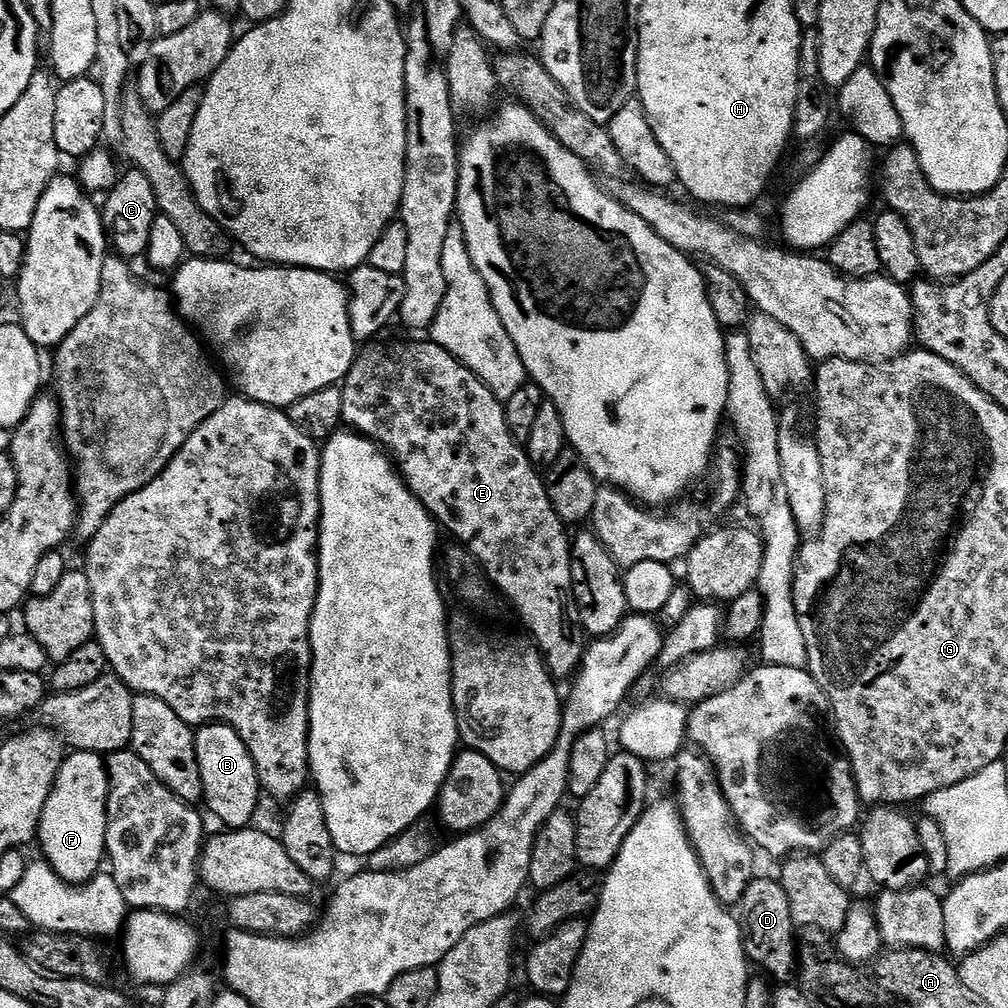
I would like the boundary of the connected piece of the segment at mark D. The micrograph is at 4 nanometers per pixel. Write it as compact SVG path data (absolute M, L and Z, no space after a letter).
M754 878L740 899L738 919L740 936L744 940L744 953L748 955L749 961L755 967L757 964L761 968L757 969L773 981L791 981L798 972L798 943L792 933L794 925L790 914L790 898L786 898L786 890L780 885L779 879Z

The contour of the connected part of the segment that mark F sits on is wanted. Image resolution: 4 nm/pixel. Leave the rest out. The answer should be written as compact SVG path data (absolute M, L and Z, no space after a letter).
M73 751L71 754L65 755L64 765L58 770L58 778L56 785L52 788L50 798L46 802L46 810L40 819L40 827L38 829L38 845L42 851L43 859L47 860L49 866L55 870L56 873L62 877L67 884L86 884L92 880L101 871L100 863L103 865L106 860L106 826L108 825L108 769L106 767L106 760L101 753L98 752L77 752Z

